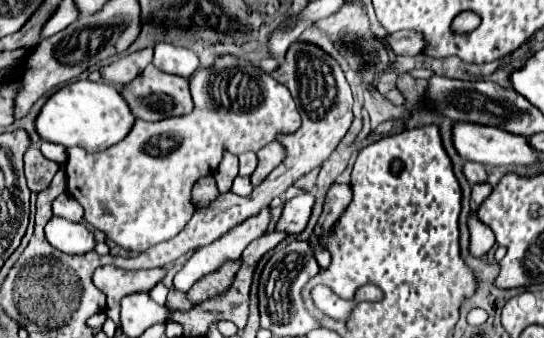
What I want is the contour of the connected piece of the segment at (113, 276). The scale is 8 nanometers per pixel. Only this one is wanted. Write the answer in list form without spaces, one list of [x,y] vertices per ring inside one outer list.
[[[101,266],[93,274],[95,286],[107,296],[105,314],[119,318],[119,300],[133,292],[149,292],[165,276],[165,268],[155,270],[121,270],[115,266]]]

